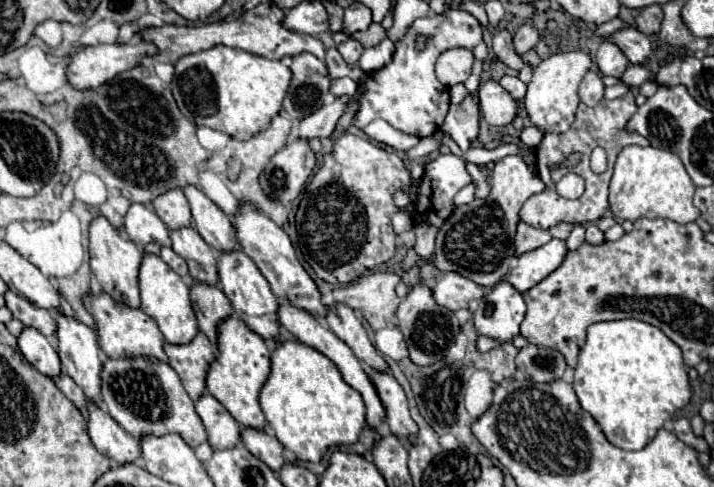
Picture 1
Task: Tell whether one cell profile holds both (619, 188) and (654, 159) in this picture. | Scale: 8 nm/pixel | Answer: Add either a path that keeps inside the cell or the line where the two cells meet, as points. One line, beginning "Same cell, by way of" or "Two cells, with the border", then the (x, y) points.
Same cell, by way of (621, 177), (637, 180)

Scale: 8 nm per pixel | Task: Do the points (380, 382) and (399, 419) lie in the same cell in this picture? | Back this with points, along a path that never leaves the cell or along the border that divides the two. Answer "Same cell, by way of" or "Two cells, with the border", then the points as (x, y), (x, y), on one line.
Same cell, by way of (388, 384)

